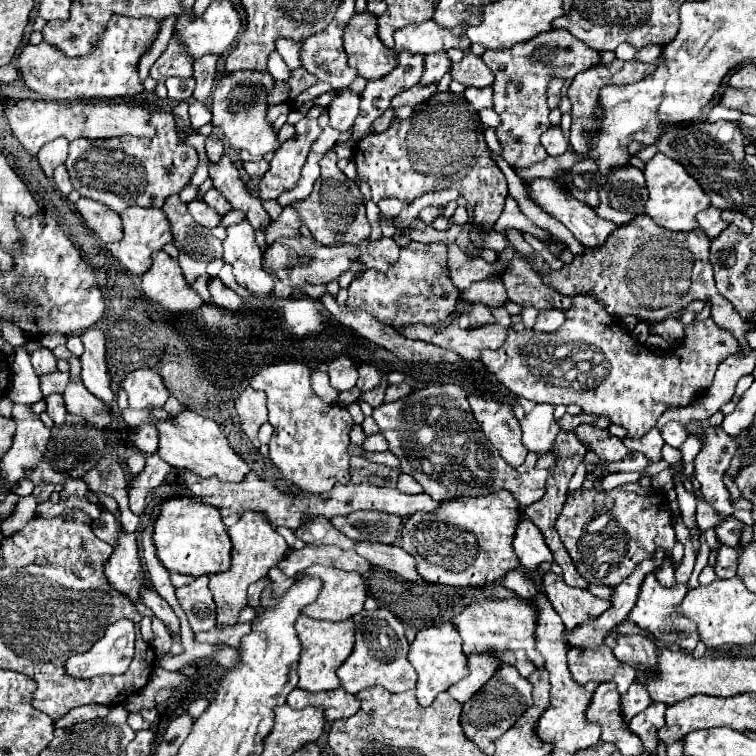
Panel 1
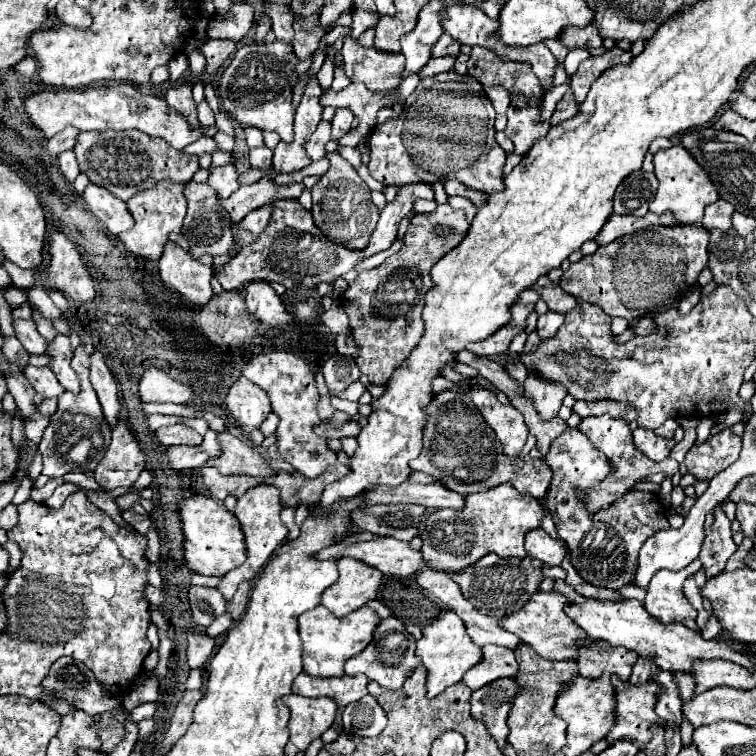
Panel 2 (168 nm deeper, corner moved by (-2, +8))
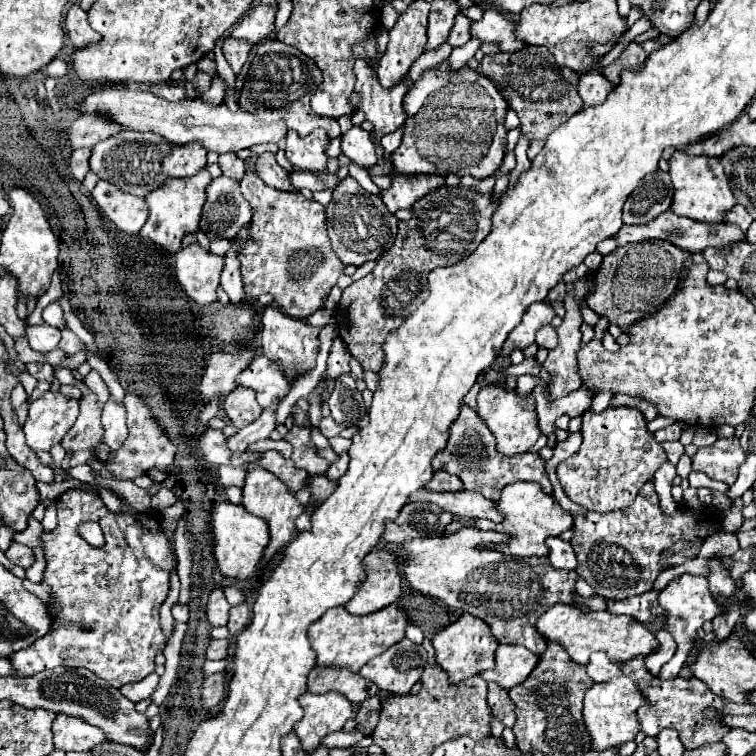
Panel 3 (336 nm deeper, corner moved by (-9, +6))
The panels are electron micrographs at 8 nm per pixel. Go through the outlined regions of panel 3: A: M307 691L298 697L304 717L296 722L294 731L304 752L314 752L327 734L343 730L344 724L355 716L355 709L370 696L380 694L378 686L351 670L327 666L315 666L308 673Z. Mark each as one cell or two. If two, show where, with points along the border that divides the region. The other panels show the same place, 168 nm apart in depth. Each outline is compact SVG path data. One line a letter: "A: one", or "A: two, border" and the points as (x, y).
A: two, border (306, 691), (317, 694), (331, 690), (339, 691), (355, 708)

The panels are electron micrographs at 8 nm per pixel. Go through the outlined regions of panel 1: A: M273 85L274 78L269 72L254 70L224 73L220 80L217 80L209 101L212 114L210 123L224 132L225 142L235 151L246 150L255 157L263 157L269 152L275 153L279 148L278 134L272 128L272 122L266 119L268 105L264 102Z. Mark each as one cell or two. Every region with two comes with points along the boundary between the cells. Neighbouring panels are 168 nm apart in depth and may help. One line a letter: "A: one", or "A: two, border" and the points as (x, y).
A: one

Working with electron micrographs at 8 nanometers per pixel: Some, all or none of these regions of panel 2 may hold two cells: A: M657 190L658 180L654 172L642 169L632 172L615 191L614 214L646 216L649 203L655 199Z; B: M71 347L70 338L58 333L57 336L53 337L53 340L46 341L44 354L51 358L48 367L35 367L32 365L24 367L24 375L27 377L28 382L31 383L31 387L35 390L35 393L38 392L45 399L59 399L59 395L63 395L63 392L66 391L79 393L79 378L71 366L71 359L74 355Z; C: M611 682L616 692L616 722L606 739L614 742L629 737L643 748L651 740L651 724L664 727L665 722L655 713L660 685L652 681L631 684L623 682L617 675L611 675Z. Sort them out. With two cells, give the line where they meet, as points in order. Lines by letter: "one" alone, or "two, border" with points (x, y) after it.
A: one
B: two, border (48, 366), (56, 379), (65, 391)
C: one

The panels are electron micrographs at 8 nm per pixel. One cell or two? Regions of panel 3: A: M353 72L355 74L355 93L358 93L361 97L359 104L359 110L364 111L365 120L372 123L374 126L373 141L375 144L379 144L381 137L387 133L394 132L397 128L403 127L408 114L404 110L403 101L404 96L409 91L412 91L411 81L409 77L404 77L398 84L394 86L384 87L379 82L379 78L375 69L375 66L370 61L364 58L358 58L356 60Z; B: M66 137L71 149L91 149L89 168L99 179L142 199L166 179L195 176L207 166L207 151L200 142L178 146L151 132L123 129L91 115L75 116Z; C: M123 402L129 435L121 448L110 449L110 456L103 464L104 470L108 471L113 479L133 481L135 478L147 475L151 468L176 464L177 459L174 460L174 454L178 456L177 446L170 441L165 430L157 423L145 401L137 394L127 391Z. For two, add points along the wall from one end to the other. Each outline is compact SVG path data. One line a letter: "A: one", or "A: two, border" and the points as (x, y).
A: one
B: two, border (121, 128), (119, 131), (96, 142), (90, 148)
C: one

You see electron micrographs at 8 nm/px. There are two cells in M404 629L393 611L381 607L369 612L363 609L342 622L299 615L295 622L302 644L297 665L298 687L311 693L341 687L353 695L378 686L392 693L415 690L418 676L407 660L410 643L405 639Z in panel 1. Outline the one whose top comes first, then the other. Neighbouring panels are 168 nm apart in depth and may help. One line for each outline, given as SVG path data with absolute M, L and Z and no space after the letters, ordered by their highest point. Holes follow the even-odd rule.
M385 608L364 610L351 616L355 627L353 651L345 659L336 674L340 687L357 695L368 688L382 686L388 692L403 693L416 689L417 673L407 660L410 643L405 639L405 625L393 611Z
M299 615L295 622L297 637L302 644L297 672L298 687L306 692L316 693L334 690L340 687L340 680L336 670L353 651L355 627L351 619L342 622L328 622L317 620L306 615Z

